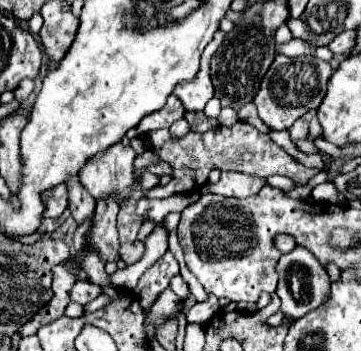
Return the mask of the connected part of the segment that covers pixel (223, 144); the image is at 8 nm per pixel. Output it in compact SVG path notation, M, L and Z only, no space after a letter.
M239 121L233 127L215 127L207 133L193 133L189 131L183 139L171 139L169 129L157 129L147 133L151 149L173 167L173 179L167 185L157 185L145 193L147 199L163 199L175 193L191 193L201 189L207 183L207 177L211 169L221 171L243 171L259 177L269 175L285 175L295 179L297 183L305 183L307 179L315 177L319 169L309 169L303 163L299 163L295 157L291 157L283 147L279 147L275 141L271 141L265 133L259 133L249 123Z

